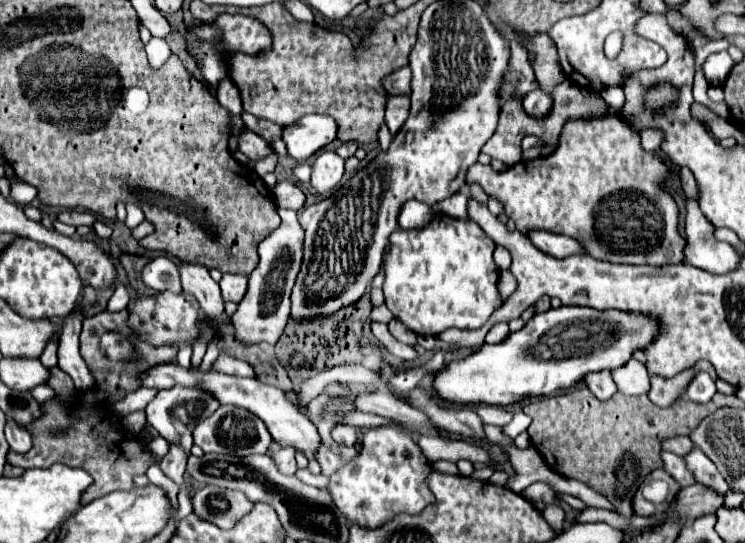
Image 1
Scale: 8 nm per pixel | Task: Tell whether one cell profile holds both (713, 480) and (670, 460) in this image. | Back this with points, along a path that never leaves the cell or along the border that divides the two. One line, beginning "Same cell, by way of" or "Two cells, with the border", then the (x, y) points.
Two cells, with the border (683, 458), (686, 467), (694, 476), (695, 484)

